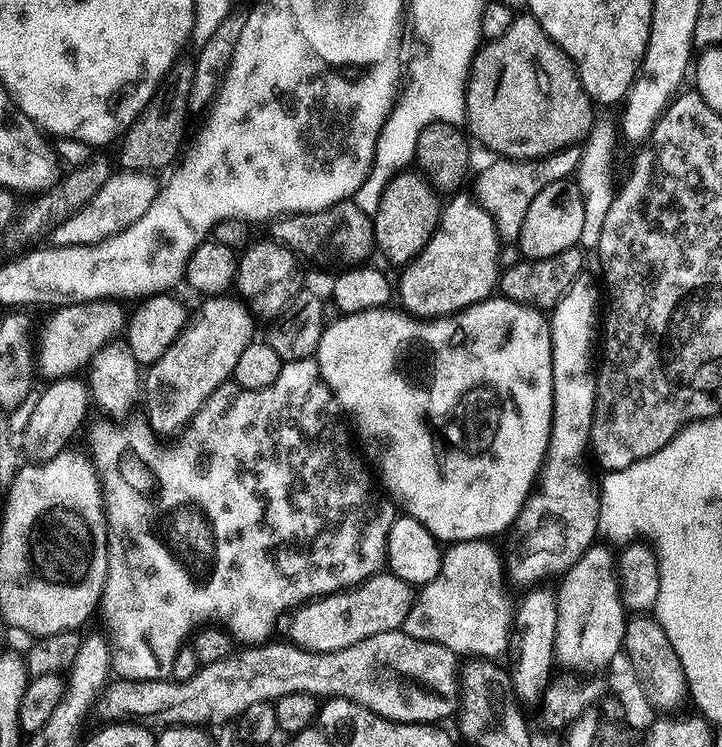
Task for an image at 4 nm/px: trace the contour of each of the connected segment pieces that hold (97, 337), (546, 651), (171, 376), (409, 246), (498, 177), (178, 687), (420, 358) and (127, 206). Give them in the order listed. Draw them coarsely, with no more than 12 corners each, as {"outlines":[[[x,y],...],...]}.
{"outlines":[[[119,299],[57,307],[38,334],[51,381],[88,366],[126,328]],[[532,586],[514,608],[517,697],[553,677],[558,602]],[[235,295],[199,302],[142,376],[147,427],[187,428],[254,339]],[[397,172],[372,217],[375,247],[403,266],[430,242],[441,193]],[[581,149],[493,159],[476,201],[501,241],[519,241],[534,194],[579,169]],[[403,630],[241,647],[189,680],[113,679],[101,721],[224,724],[305,692],[397,724],[462,704],[456,653]],[[496,294],[325,324],[383,491],[496,538],[552,433],[552,326]],[[113,171],[55,225],[60,246],[101,244],[146,214],[151,172]]]}

